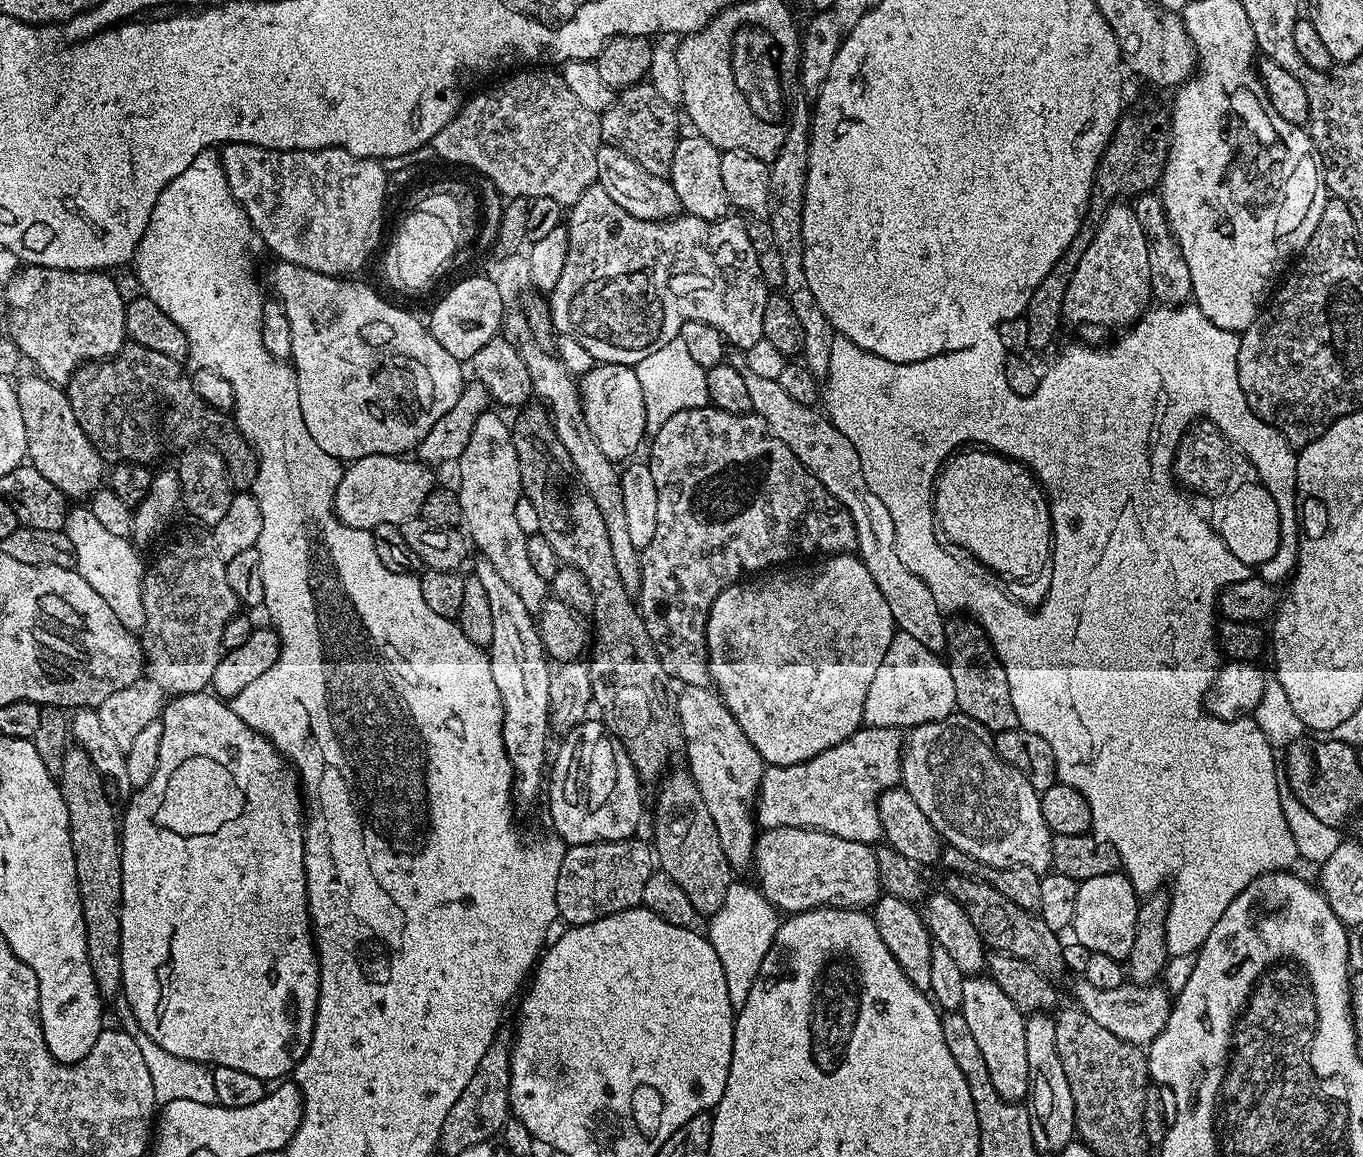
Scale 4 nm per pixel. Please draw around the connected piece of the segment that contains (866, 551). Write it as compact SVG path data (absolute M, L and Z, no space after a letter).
M749 371L744 372L744 377L746 390L750 390L752 412L761 416L768 429L786 442L790 450L794 450L804 470L812 472L828 495L833 496L850 514L856 531L856 552L866 570L870 570L870 578L874 578L878 590L882 590L882 598L886 598L886 603L890 605L890 614L897 629L910 634L910 638L922 642L922 646L930 651L943 653L945 613L940 611L938 602L934 602L934 594L930 594L926 582L910 574L902 558L898 558L894 518L890 518L890 510L883 504L882 498L866 486L866 478L862 478L862 462L858 458L858 450L850 446L850 438L839 432L819 407L794 402L794 398L782 390L777 380L758 378L758 374Z

